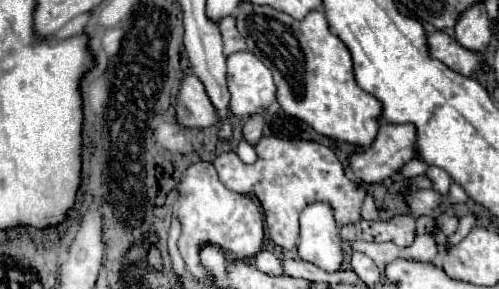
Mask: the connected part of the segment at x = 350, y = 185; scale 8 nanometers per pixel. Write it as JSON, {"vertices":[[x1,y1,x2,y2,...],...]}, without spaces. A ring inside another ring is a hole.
{"vertices":[[262,136,254,148,258,154,254,164,244,164,236,152,226,152,216,158,214,168,226,188,242,194,254,194,260,200,268,234,276,246,284,250,292,250,296,246,298,216,314,202,330,204,340,228,362,220,360,208,364,202,364,186,346,178,344,166,330,148,310,140,280,140,266,136]]}

